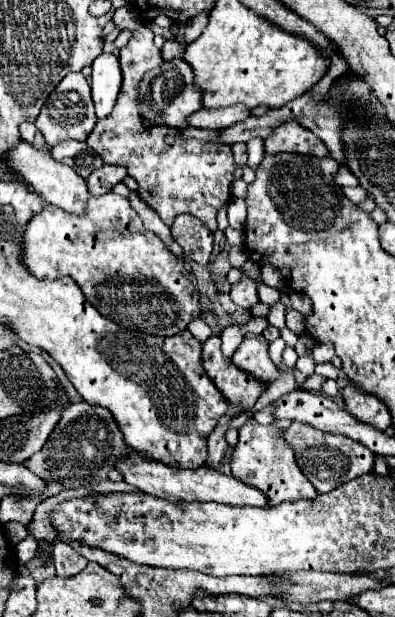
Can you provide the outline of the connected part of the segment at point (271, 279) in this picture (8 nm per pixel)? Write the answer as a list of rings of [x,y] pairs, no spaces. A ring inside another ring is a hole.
[[[263,265],[263,267],[261,267],[261,279],[263,279],[263,283],[269,285],[269,287],[275,287],[275,289],[285,287],[283,275],[281,275],[275,267],[271,267],[271,265]]]

